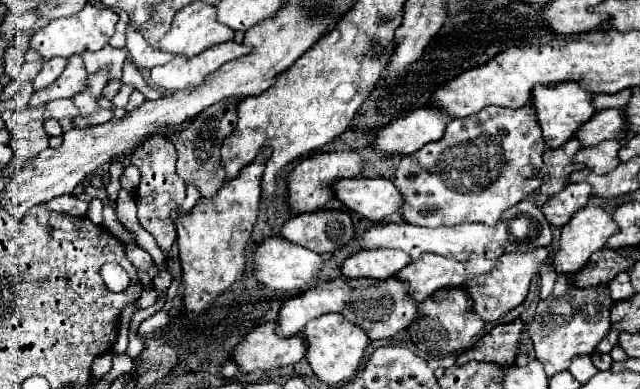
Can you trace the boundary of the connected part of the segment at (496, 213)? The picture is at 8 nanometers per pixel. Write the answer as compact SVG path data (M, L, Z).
M531 104L517 110L487 106L479 114L453 118L443 138L405 156L397 166L393 184L403 196L401 216L409 224L433 228L463 222L495 226L507 208L533 196L543 184L541 178L525 178L519 170L527 164L539 168L545 148Z

